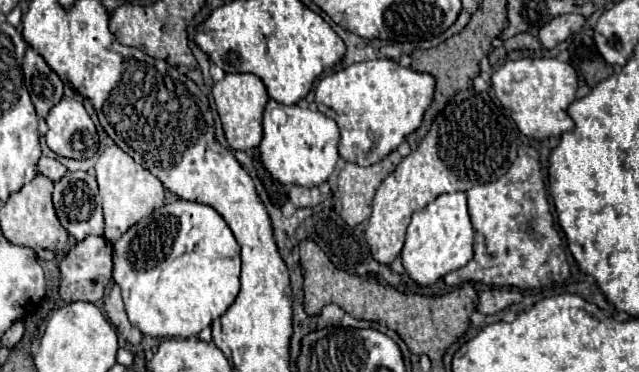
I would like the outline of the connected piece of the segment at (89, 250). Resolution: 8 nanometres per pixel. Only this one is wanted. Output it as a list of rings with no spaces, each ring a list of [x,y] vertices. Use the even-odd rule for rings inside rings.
[[[86,237],[82,243],[76,243],[72,247],[72,251],[60,261],[60,273],[62,273],[62,279],[60,279],[60,297],[64,301],[90,301],[90,303],[96,303],[98,299],[104,297],[104,289],[112,277],[112,247],[110,247],[110,241],[106,241],[104,237]]]

